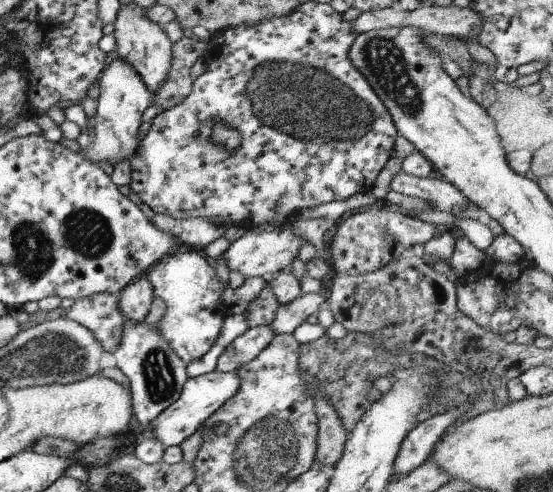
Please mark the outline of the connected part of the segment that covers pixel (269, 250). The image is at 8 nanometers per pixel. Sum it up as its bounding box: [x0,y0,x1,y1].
[222,224,306,278]

